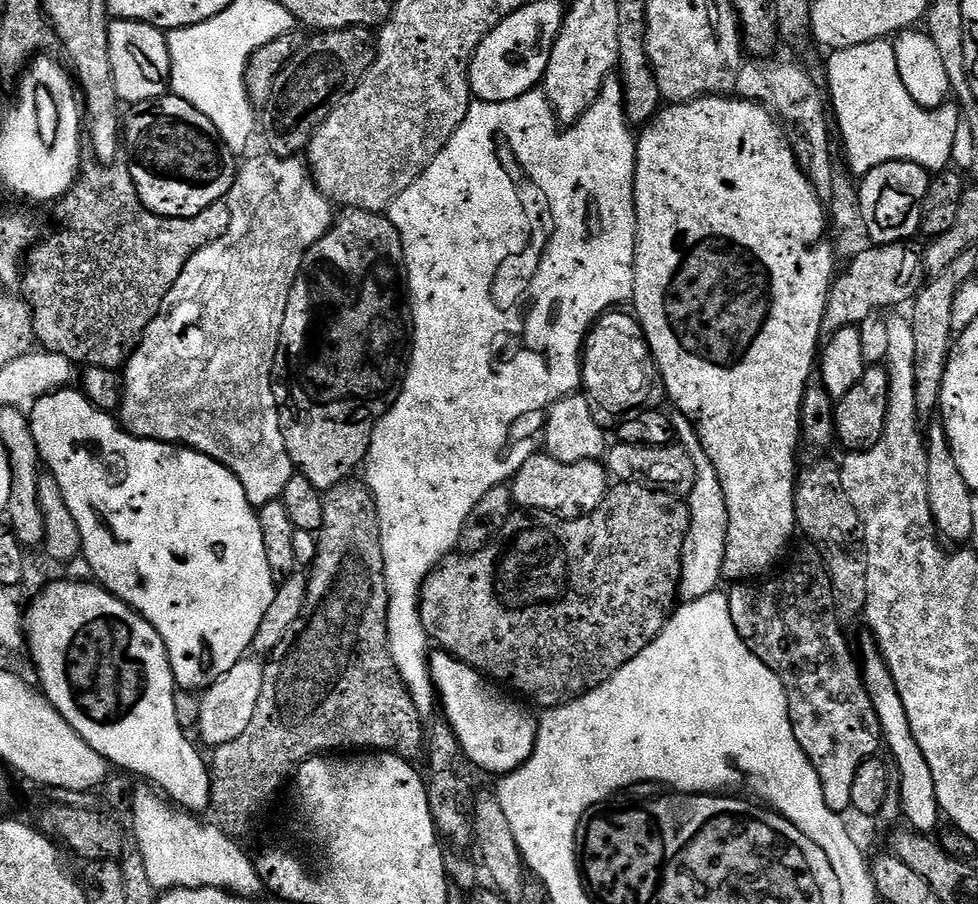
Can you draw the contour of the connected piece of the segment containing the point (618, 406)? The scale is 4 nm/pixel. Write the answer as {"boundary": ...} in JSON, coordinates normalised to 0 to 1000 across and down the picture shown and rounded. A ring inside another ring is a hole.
{"boundary":[[[637,344],[618,346],[602,364],[595,390],[594,421],[601,440],[610,450],[638,458],[653,450],[670,421],[671,410],[670,398],[653,355],[645,346],[634,345]]]}

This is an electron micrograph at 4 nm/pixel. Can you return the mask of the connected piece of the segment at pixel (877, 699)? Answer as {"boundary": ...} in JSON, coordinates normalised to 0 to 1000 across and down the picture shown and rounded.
{"boundary":[[[888,706],[883,712],[883,721],[883,730],[881,726],[883,758],[898,790],[903,822],[912,831],[912,836],[920,848],[918,866],[923,906],[925,908],[928,906],[933,910],[929,913],[942,923],[956,921],[957,910],[963,907],[963,899],[955,874],[955,856],[951,856],[951,846],[947,844],[947,838],[930,808],[930,799],[926,794],[926,781],[922,781],[922,772],[914,759],[914,750],[910,746],[908,733],[905,732],[895,707]]]}

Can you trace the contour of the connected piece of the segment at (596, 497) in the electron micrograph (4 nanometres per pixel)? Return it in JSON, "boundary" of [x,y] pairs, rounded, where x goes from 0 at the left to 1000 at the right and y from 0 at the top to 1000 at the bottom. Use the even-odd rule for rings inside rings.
{"boundary":[[[559,502],[538,507],[521,532],[524,556],[529,563],[567,566],[581,573],[603,569],[616,554],[624,539],[622,519],[613,509],[576,513]]]}

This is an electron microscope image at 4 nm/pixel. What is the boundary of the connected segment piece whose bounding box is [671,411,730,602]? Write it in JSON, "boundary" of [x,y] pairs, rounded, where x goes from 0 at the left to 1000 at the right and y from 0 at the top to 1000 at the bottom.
{"boundary":[[[688,455],[687,477],[696,496],[706,502],[706,511],[712,517],[710,542],[701,551],[703,560],[703,590],[695,614],[696,665],[713,664],[737,649],[742,617],[742,591],[746,586],[746,564],[742,564],[742,546],[738,546],[738,532],[734,530],[734,520],[722,504],[722,498],[712,479],[712,470],[707,469],[697,457]]]}

